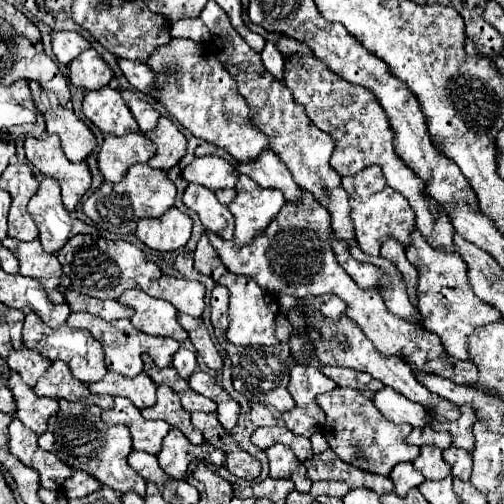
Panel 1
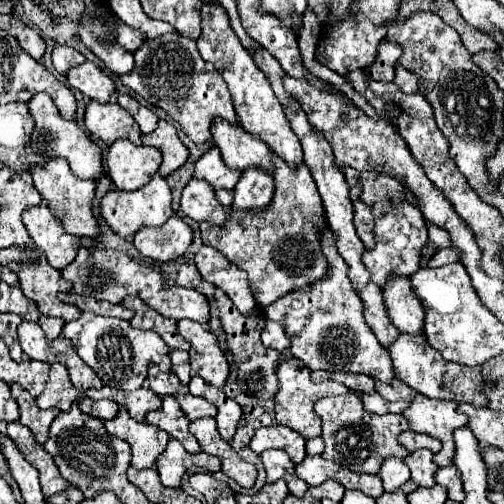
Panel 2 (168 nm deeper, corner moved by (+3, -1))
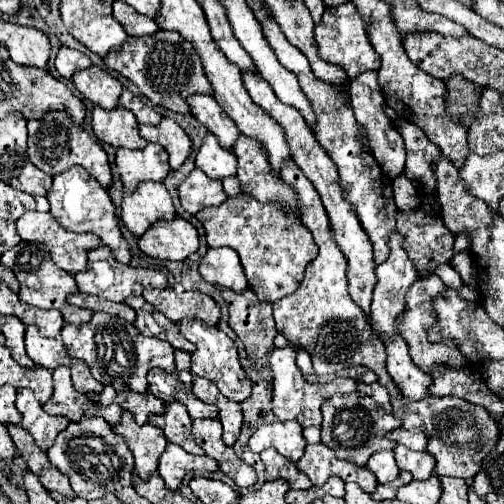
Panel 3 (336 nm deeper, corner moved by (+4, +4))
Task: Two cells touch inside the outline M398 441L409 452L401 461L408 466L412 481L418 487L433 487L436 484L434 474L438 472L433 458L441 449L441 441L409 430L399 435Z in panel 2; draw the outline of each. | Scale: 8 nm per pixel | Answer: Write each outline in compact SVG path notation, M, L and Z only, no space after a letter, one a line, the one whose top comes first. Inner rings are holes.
M409 430L404 431L398 437L400 445L408 452L415 451L415 449L429 449L432 453L439 453L441 449L441 441L437 441L434 437L413 433Z
M415 449L401 459L408 466L411 479L418 487L430 488L436 484L434 474L438 468L433 461L434 455L429 449Z

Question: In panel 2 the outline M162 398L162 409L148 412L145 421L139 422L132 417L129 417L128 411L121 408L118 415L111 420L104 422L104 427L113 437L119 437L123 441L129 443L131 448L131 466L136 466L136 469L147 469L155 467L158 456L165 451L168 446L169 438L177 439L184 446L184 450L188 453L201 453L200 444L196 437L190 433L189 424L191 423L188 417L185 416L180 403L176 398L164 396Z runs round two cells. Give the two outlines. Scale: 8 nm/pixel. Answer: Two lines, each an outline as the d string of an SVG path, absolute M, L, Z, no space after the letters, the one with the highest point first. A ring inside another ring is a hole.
M164 396L162 398L162 409L148 412L146 414L146 423L154 425L157 429L162 429L169 438L177 439L184 446L188 453L201 453L200 444L196 437L190 433L188 417L185 416L180 403L176 398Z
M123 408L118 411L117 417L104 422L104 427L113 437L129 443L131 466L136 466L136 469L155 467L158 456L169 443L169 436L162 429L149 425L146 420L139 422L132 419Z

